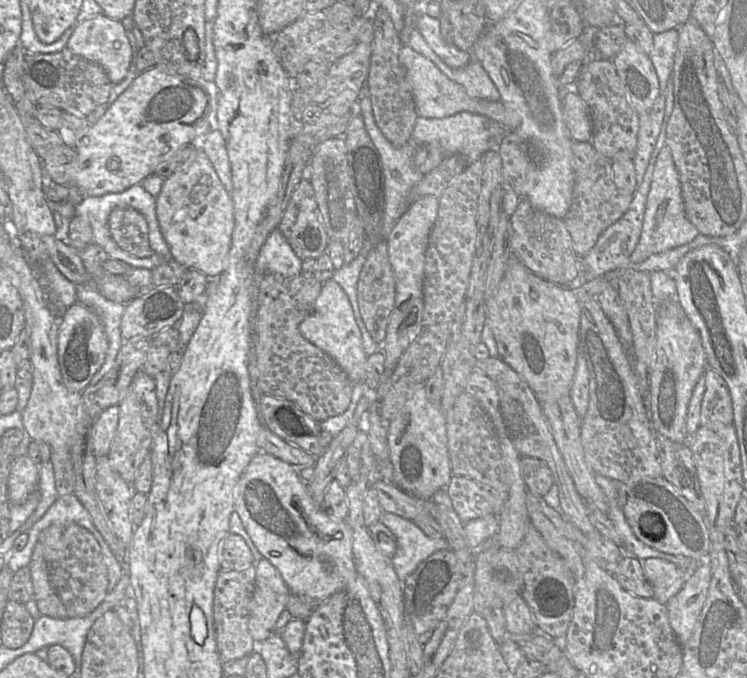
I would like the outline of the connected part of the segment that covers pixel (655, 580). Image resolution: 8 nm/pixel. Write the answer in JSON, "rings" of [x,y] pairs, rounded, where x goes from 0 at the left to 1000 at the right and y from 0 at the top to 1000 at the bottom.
{"rings":[[[866,823],[858,827],[863,850],[874,866],[876,882],[892,892],[910,872],[921,845],[885,823]]]}

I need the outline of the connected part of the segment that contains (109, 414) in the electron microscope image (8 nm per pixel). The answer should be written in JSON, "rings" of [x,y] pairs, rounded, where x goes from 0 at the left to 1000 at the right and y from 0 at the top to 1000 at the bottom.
{"rings":[[[158,599],[141,603],[119,631],[120,661],[127,674],[143,673],[159,619]]]}

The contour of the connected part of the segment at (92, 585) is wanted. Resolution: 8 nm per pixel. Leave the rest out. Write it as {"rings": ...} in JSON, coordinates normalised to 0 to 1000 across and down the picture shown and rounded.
{"rings":[[[100,771],[68,774],[54,788],[66,853],[88,898],[88,912],[124,903],[145,875],[145,838],[135,807],[124,788]]]}

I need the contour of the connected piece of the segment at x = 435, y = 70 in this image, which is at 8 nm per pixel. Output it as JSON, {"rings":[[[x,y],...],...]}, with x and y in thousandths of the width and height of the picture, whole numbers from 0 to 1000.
{"rings":[[[539,66],[534,88],[544,103],[560,171],[569,174],[596,174],[617,164],[625,164],[657,174],[680,192],[689,192],[697,181],[697,173],[680,161],[672,150],[631,145],[621,128],[598,114],[577,88],[561,80],[546,66]]]}

